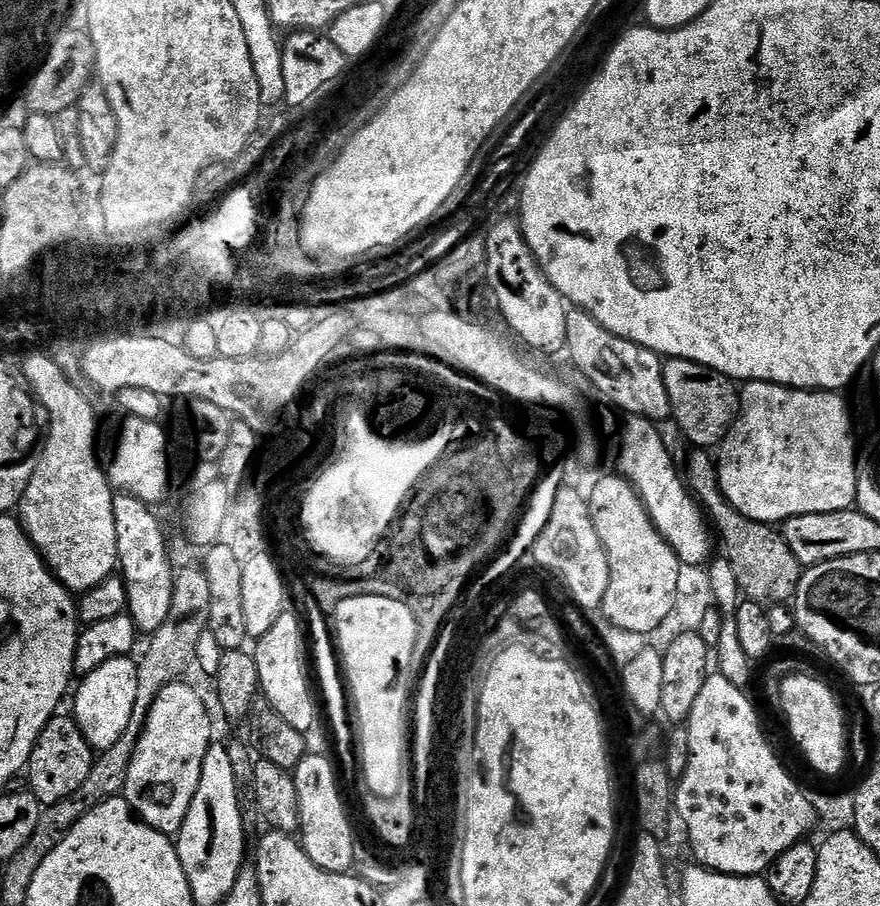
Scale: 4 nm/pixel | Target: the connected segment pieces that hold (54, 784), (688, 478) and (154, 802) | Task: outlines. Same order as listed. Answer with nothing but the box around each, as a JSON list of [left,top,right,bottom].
[[26,714,94,805],[684,449,803,607],[122,682,213,837]]

